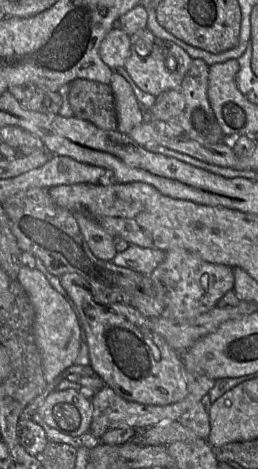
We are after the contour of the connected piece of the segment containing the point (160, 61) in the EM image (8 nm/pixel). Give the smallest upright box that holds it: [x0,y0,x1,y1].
[124,30,193,96]

